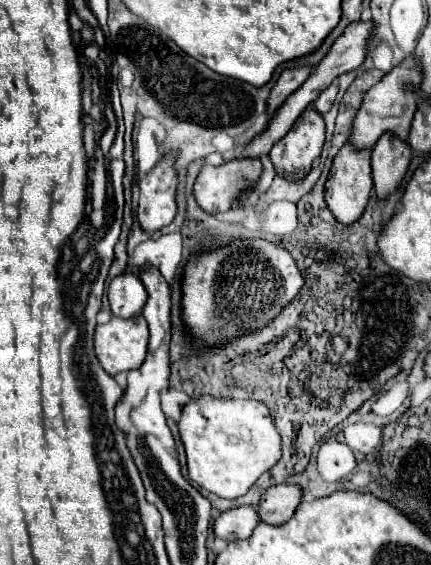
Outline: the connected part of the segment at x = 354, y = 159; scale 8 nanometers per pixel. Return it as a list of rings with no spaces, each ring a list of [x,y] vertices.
[[[353,144],[343,146],[331,166],[331,174],[325,182],[325,202],[331,208],[333,216],[339,222],[351,224],[351,220],[359,218],[363,214],[363,208],[367,206],[369,194],[373,188],[373,180],[371,180],[371,150],[369,148],[353,148]]]

